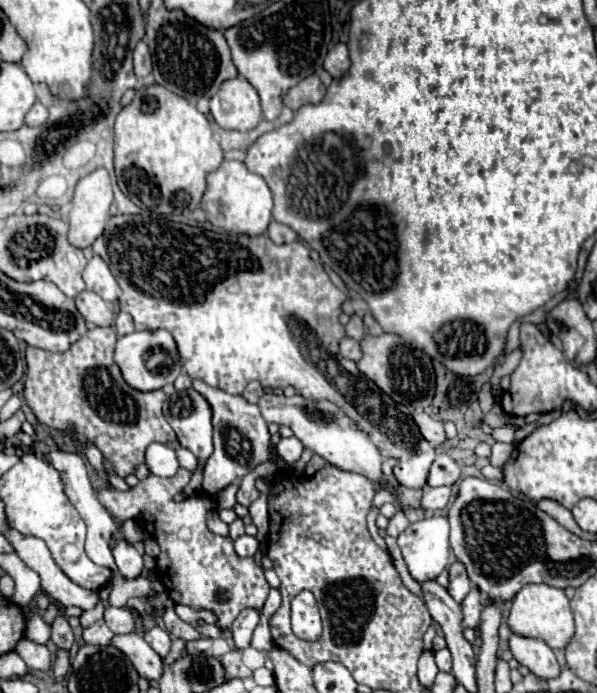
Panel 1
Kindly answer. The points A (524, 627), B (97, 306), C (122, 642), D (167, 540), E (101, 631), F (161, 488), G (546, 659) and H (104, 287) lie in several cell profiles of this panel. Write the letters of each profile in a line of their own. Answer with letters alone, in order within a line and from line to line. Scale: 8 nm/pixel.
A
B
C
D F
E
G
H

